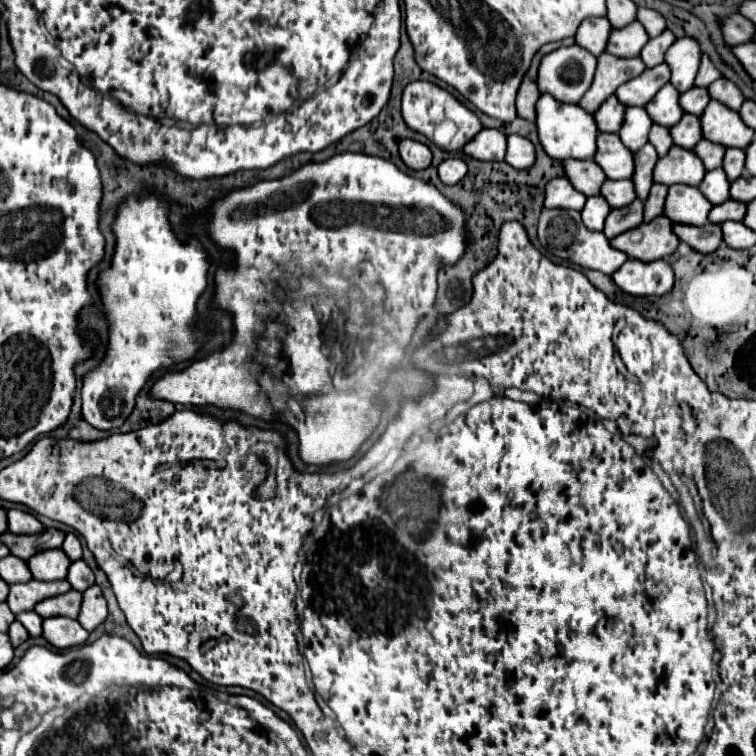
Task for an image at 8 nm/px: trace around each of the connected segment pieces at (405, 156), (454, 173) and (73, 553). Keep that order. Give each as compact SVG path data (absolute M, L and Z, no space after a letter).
M403 139L399 143L399 155L409 169L427 169L433 159L429 147L413 139Z
M453 157L453 159L445 159L441 165L439 165L439 179L441 183L445 185L455 185L459 183L463 177L467 175L467 163L459 157Z
M67 533L65 543L63 543L63 551L67 553L67 557L71 561L81 559L81 541L79 541L79 537L75 533Z

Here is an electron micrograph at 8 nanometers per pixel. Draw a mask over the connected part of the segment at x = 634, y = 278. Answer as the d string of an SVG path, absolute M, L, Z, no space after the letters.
M629 259L613 273L613 281L631 295L661 297L673 289L675 275L671 263L665 259L651 263Z

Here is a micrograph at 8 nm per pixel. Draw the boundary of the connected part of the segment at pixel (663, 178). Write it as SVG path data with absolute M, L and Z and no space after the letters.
M673 147L665 157L657 161L655 167L655 183L663 185L675 185L675 183L685 183L685 185L699 185L705 177L705 165L701 159L695 155L693 149L683 149L683 147Z

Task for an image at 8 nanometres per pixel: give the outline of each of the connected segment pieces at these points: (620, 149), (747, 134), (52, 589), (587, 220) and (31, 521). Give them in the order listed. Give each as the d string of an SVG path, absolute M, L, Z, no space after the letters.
M617 133L597 135L595 161L601 165L609 179L631 179L635 171L633 151L629 151Z
M713 99L701 115L701 129L705 139L721 143L725 147L747 149L755 137L755 131L741 121L739 111L729 109L717 99Z
M31 579L27 583L15 583L15 585L11 585L7 605L11 607L11 611L15 615L23 613L23 611L33 611L33 607L39 601L43 601L47 597L67 593L69 589L71 589L71 585L69 585L67 579L61 579L61 581L37 581L37 579Z
M589 197L583 211L581 211L583 223L593 231L603 231L609 211L611 211L611 207L603 197Z
M9 509L7 511L7 521L9 521L9 531L17 533L17 535L27 535L27 533L41 533L45 527L43 523L21 509Z

